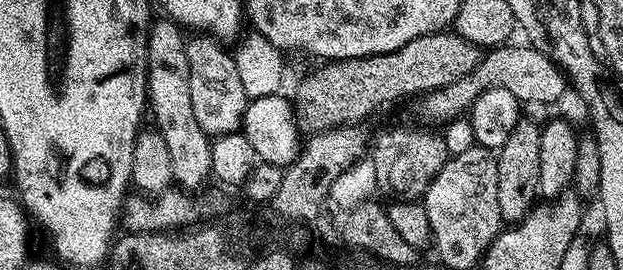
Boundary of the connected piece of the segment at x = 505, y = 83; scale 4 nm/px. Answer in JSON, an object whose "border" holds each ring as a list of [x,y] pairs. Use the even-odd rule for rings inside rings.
{"border":[[[503,44],[487,49],[479,57],[478,66],[470,74],[439,90],[432,90],[421,99],[418,114],[426,123],[434,128],[445,127],[446,123],[469,111],[474,101],[488,88],[508,88],[512,96],[516,96],[519,103],[526,102],[554,102],[565,90],[568,82],[558,66],[546,54],[541,54],[529,44],[514,46]],[[434,125],[434,126],[433,126]]]}

